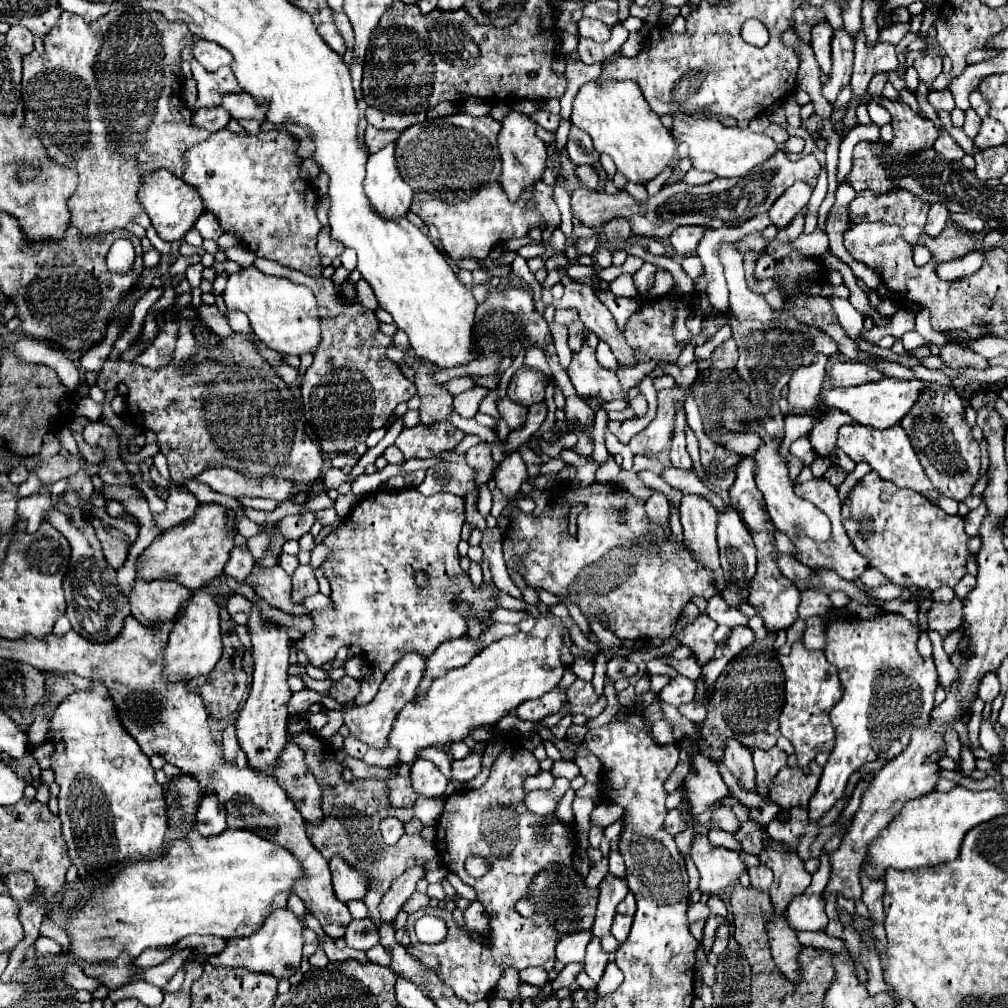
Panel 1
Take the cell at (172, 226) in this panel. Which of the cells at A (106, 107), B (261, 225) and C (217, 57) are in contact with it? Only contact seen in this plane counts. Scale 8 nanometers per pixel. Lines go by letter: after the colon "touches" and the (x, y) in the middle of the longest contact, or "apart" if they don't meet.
A: touches (146, 175)
B: touches (196, 190)
C: apart

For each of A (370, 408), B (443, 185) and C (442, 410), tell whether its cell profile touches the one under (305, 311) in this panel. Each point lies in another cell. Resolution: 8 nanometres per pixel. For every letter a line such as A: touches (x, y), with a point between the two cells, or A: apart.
A: touches (304, 286)
B: apart
C: apart

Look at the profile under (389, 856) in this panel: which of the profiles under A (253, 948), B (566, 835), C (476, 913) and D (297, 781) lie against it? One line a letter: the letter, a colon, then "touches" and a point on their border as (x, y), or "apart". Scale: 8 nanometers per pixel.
A: apart
B: touches (436, 848)
C: apart
D: touches (316, 780)

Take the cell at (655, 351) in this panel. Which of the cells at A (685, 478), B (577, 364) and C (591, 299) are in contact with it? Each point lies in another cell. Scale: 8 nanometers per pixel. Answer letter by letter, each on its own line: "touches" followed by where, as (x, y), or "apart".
A: apart
B: touches (619, 383)
C: touches (632, 352)

